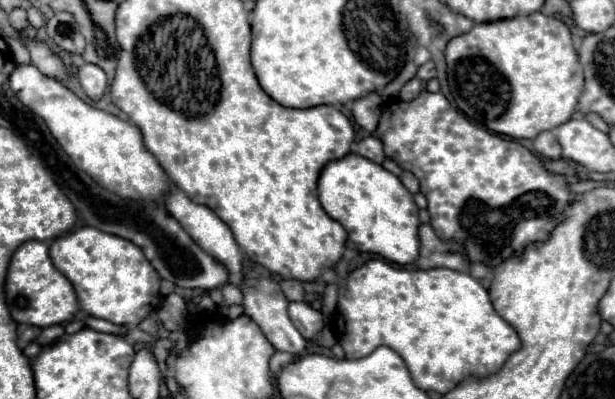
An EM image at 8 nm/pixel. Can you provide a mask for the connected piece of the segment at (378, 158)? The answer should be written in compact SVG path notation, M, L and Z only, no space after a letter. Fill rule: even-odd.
M367 136L363 138L359 144L357 144L357 154L377 162L377 164L383 164L385 160L385 152L383 152L383 142L377 138L377 136Z

